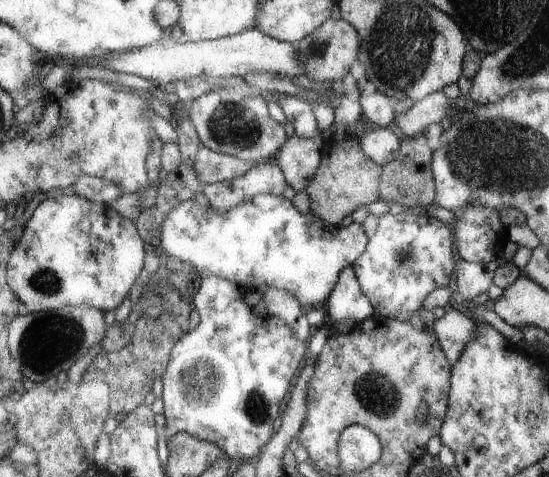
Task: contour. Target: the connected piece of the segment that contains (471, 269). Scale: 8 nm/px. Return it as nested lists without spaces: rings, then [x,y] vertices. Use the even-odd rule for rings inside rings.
[[[451,244],[452,257],[455,261],[455,282],[457,285],[458,300],[470,300],[477,295],[486,293],[492,283],[495,269],[499,260],[485,264],[475,264],[463,261],[456,252],[455,245]]]

